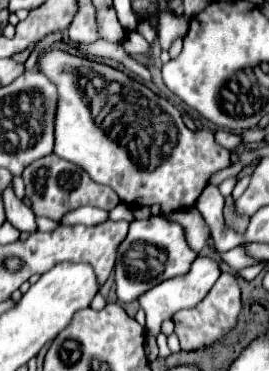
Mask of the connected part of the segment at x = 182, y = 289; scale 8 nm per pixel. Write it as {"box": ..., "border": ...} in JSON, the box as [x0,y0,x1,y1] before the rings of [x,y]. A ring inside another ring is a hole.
{"box":[139,257,221,337],"border":[[[197,257],[195,263],[191,263],[191,271],[187,271],[187,275],[179,275],[175,279],[167,279],[155,287],[151,287],[151,291],[139,295],[139,305],[141,309],[145,311],[147,315],[147,333],[157,337],[157,333],[161,331],[161,323],[165,319],[171,319],[177,311],[181,309],[189,309],[189,307],[195,307],[211,289],[211,285],[215,285],[215,281],[219,279],[221,271],[219,271],[219,265],[209,259],[209,257]]]}

